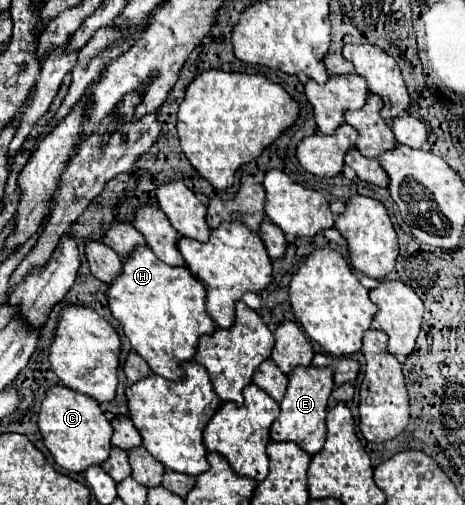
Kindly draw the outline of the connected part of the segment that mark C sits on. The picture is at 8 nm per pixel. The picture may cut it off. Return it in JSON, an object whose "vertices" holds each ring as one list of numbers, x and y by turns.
{"vertices":[[52,384,46,388,38,414,38,428,54,462,68,472,84,472,88,466,102,464,108,458,112,426,100,404,84,394,64,388,62,384]]}

